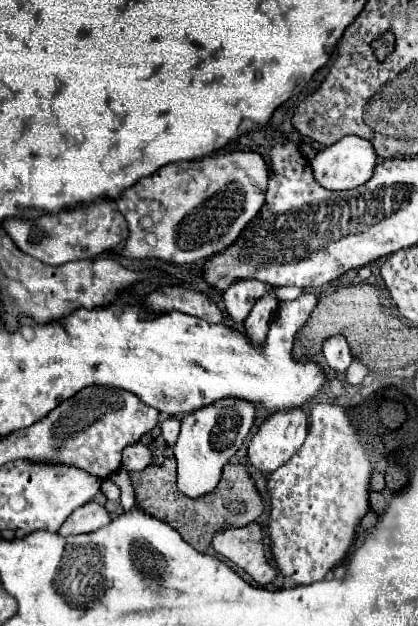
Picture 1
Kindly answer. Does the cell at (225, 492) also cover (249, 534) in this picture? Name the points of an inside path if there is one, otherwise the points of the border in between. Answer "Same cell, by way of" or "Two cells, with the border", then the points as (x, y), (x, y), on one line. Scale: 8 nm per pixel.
Two cells, with the border (211, 546), (213, 536), (218, 531), (225, 528), (244, 527), (248, 523), (259, 521)

